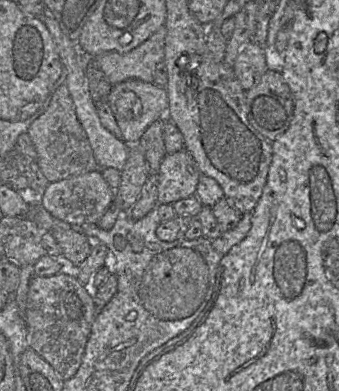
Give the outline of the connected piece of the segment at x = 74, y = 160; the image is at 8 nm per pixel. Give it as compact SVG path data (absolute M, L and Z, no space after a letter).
M65 84L55 91L47 110L31 123L27 134L37 152L36 164L49 183L98 169L87 134L77 119Z

